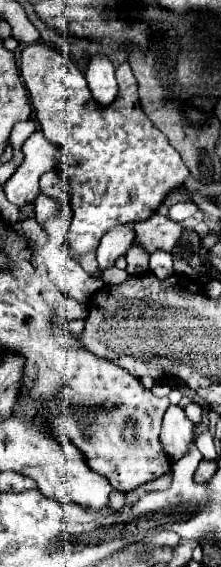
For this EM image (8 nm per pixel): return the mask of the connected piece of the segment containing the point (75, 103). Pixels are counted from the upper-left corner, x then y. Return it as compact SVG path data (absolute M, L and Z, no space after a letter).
M44 42L24 46L20 78L26 84L42 134L66 154L56 170L66 180L74 210L68 232L68 244L74 254L94 252L100 238L114 226L144 222L156 214L164 196L182 188L190 176L180 154L144 114L138 82L128 60L116 68L118 98L108 106L98 106L76 62Z

